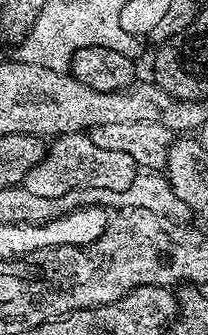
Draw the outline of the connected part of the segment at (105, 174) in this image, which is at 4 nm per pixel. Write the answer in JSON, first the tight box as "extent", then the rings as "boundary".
{"extent":[22,133,136,196],"boundary":[[[90,133],[60,134],[48,145],[41,164],[25,176],[22,186],[37,196],[65,196],[65,192],[89,188],[124,190],[133,184],[136,173],[133,156],[125,156],[125,152],[109,152],[109,148],[97,148]]]}

